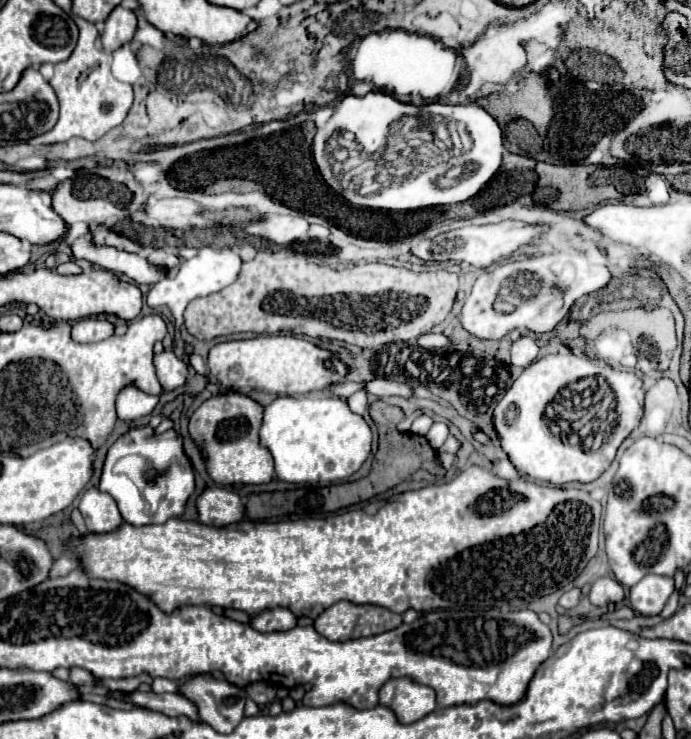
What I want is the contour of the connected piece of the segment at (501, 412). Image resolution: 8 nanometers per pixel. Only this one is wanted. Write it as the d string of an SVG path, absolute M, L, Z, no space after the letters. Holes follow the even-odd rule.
M549 354L527 366L523 374L511 384L507 394L495 406L493 426L499 436L501 448L521 474L543 480L551 486L563 486L569 482L587 484L597 480L611 466L621 442L633 432L633 428L639 426L641 416L643 416L643 382L639 376L625 370L615 372L599 360ZM589 376L599 378L597 394L593 394L591 402L599 400L597 404L601 406L597 406L597 410L601 410L601 416L597 418L607 420L599 422L597 436L591 436L593 442L585 450L581 444L565 442L561 440L559 434L551 432L549 422L545 420L545 408L561 388Z

